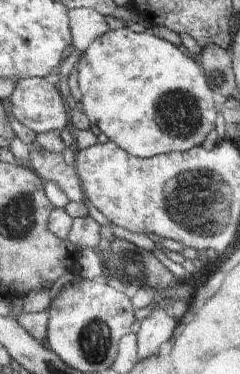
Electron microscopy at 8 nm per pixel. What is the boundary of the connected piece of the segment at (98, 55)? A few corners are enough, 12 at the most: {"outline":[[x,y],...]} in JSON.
{"outline":[[110,30],[82,54],[91,123],[131,155],[219,117],[182,46]]}

